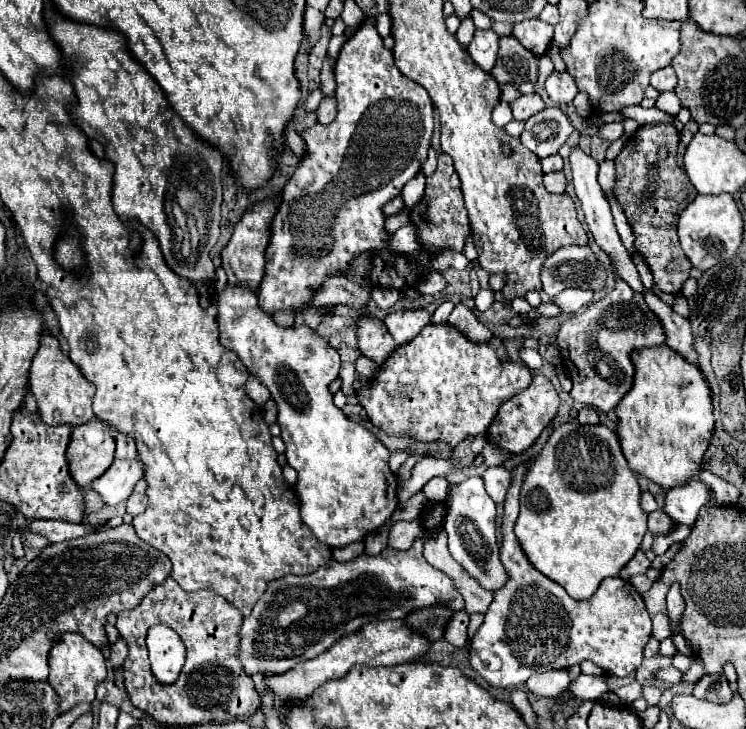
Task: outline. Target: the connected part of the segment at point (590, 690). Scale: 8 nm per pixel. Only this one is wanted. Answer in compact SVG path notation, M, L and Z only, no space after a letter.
M581 674L567 688L569 698L579 700L579 702L597 700L605 692L607 692L607 678L605 676L597 678L597 676L585 676L585 674Z

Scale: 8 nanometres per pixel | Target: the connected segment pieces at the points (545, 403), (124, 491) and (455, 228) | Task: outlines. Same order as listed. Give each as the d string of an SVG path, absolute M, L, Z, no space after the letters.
M533 376L529 388L519 392L519 396L511 396L511 400L505 400L499 406L499 412L489 424L485 438L499 450L519 456L527 448L531 448L541 436L541 432L553 422L553 418L557 416L557 408L559 408L559 396L555 386L545 376Z
M113 460L103 476L99 476L91 488L103 498L105 506L117 506L125 502L137 480L143 478L143 464L141 460Z
M445 152L439 154L437 170L427 178L425 196L421 198L419 206L415 210L411 210L411 224L417 228L417 236L419 236L419 242L423 244L423 248L431 254L439 254L443 250L463 252L463 248L465 248L467 236L471 234L469 218L467 218L465 204L463 204L459 176L453 168L451 156L447 156Z

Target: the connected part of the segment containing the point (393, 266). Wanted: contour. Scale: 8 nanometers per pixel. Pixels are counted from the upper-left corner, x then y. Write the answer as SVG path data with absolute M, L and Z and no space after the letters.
M365 22L355 36L351 36L335 62L335 82L337 82L337 116L329 126L315 124L303 134L307 152L287 182L283 190L281 206L273 218L271 242L265 252L265 274L259 284L259 306L271 314L277 310L293 310L307 304L317 292L319 284L329 276L343 272L353 258L365 250L375 250L371 284L401 290L403 286L413 286L423 276L419 270L401 254L387 250L389 234L383 230L385 216L381 212L383 204L401 194L401 188L417 176L423 162L427 160L427 150L431 146L433 134L433 102L423 86L409 80L399 72L393 62L391 50L383 46L375 24Z

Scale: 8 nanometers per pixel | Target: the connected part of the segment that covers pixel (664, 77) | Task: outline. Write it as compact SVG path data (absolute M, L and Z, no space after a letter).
M671 66L663 68L663 70L657 70L651 74L651 86L657 90L657 92L667 92L667 90L673 90L677 86L677 76L673 72Z

